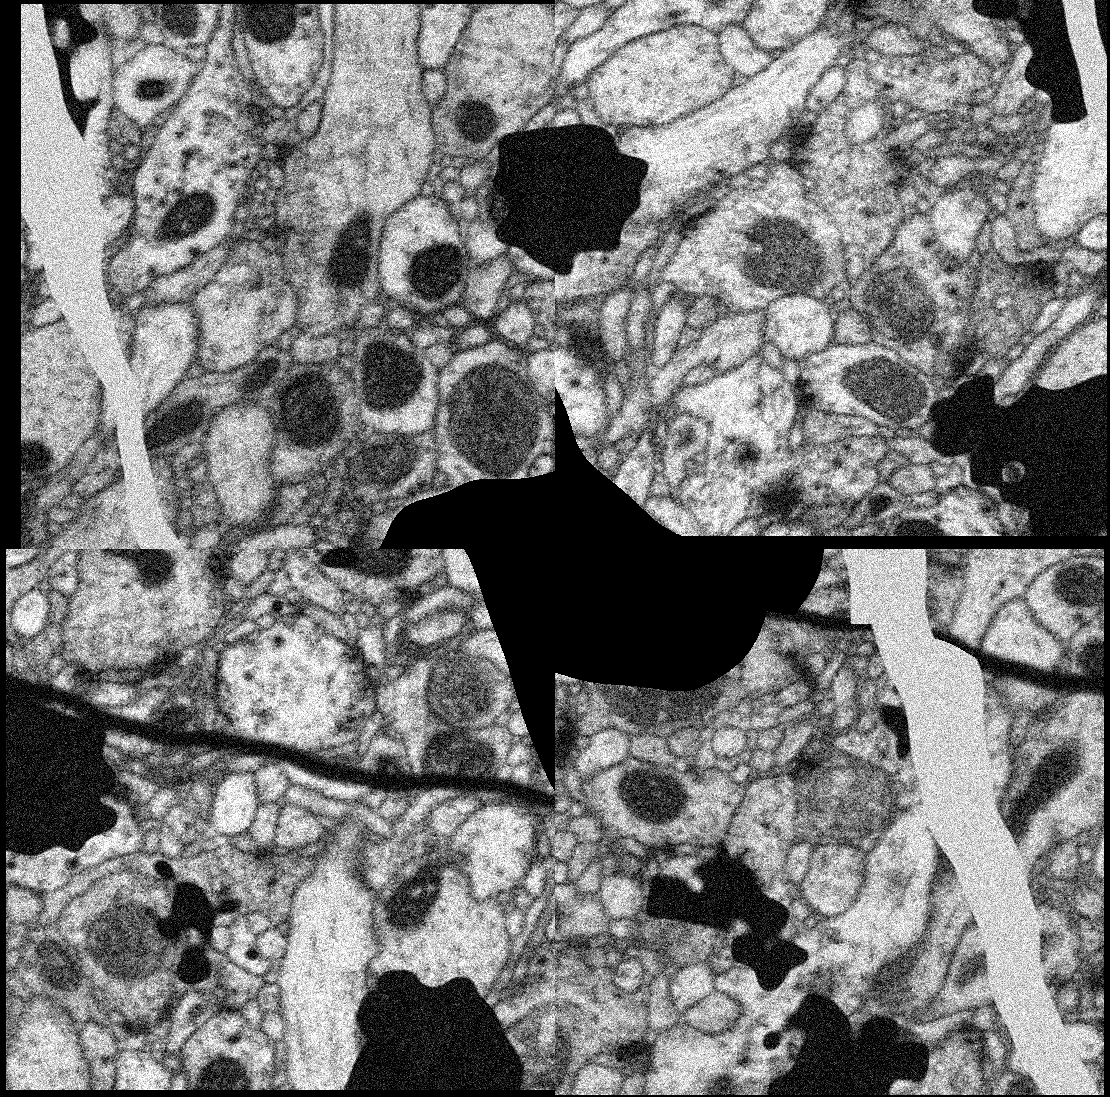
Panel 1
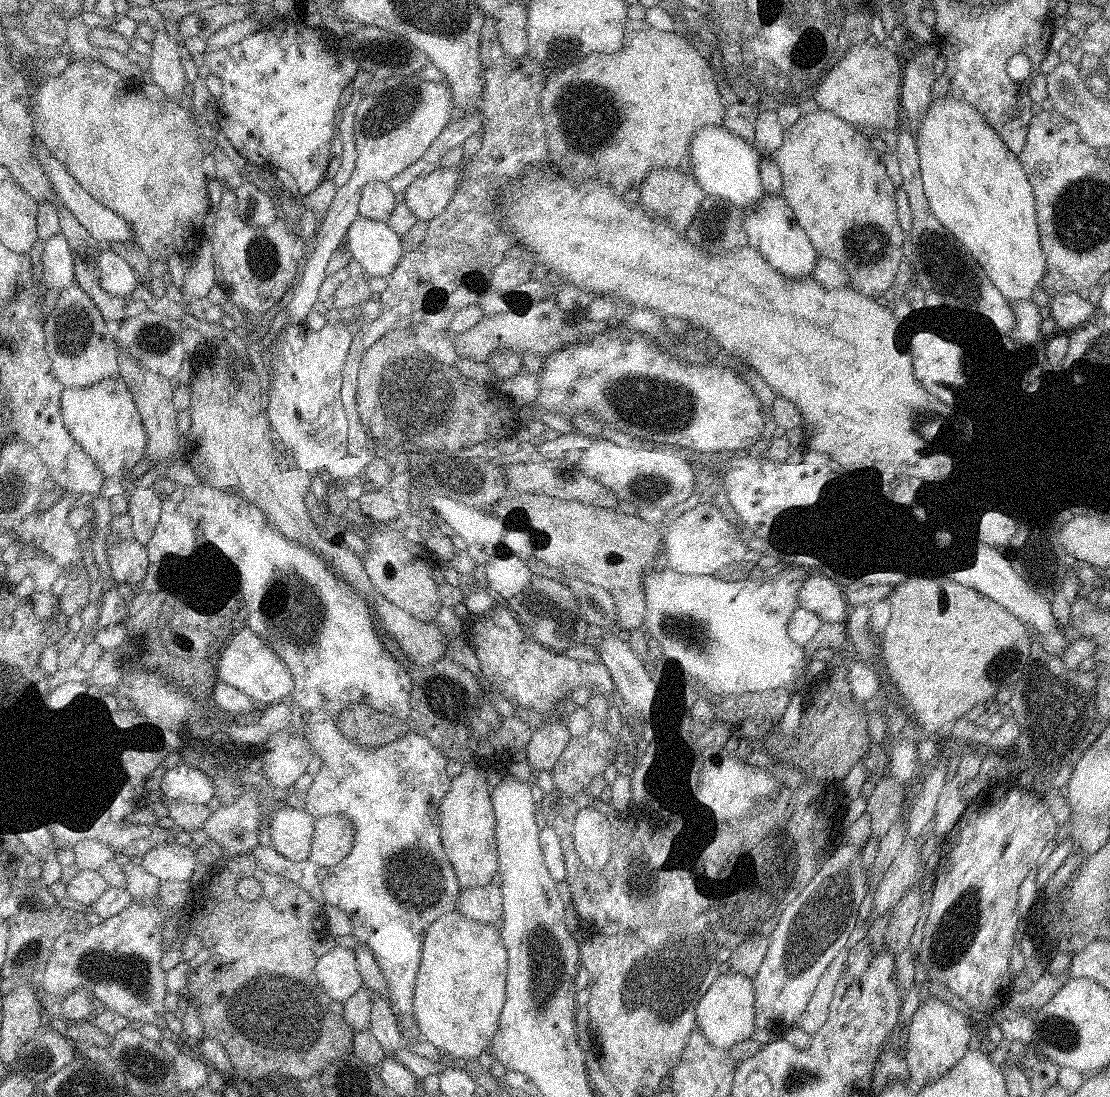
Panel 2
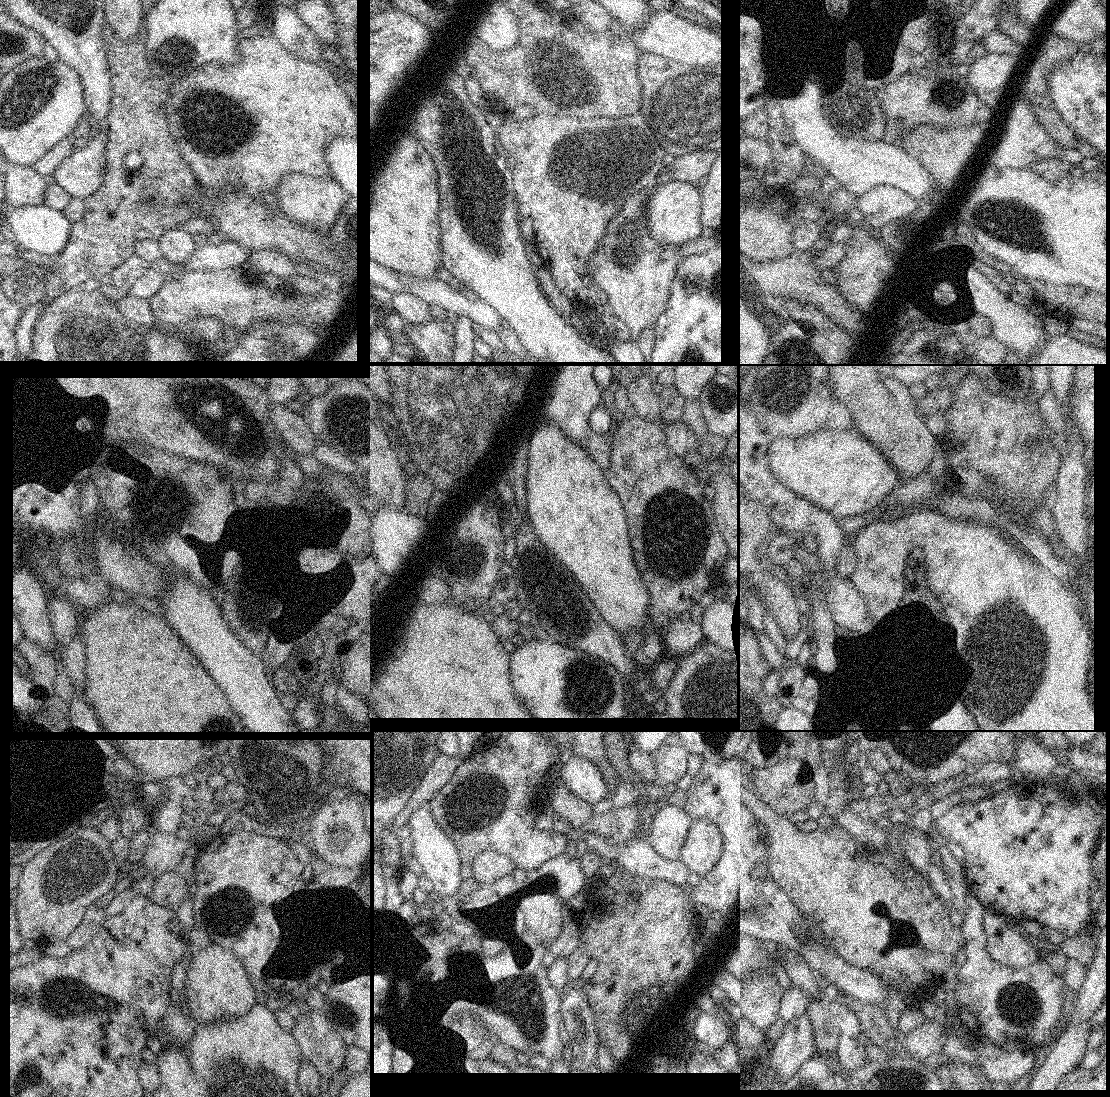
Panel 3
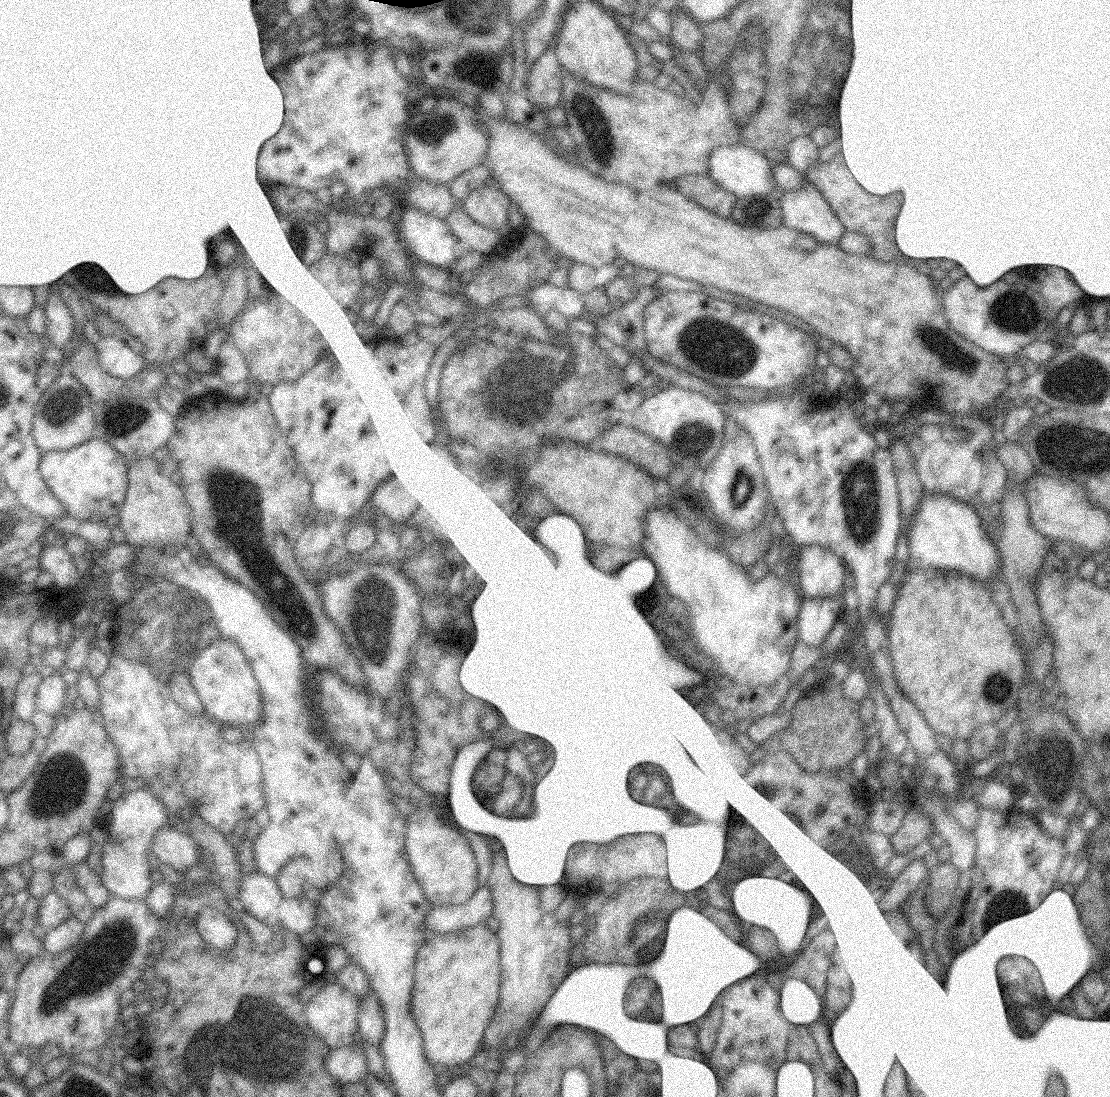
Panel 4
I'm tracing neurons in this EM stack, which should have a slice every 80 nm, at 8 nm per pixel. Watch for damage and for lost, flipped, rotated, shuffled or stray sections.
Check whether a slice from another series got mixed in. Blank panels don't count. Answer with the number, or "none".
none

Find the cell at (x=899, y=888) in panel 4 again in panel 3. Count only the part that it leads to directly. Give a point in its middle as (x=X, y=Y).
(x=166, y=849)

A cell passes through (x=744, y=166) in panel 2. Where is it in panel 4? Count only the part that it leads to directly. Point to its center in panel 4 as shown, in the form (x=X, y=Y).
(x=742, y=172)

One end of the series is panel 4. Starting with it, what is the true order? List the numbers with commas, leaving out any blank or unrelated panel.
4, 1, 2, 3

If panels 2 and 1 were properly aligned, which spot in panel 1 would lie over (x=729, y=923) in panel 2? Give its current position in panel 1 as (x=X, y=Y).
(x=864, y=293)

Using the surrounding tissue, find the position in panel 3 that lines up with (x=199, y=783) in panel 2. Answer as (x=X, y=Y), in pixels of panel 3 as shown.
(x=592, y=784)

